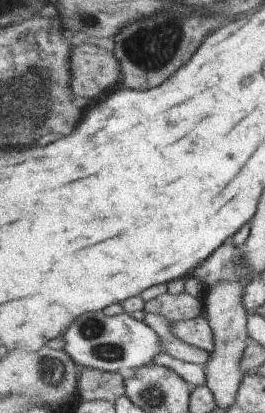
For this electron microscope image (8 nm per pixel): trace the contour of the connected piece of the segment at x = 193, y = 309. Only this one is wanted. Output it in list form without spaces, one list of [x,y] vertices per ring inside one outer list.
[[[165,292],[161,296],[146,302],[145,312],[161,315],[169,321],[182,321],[197,318],[205,314],[205,304],[187,293]]]

